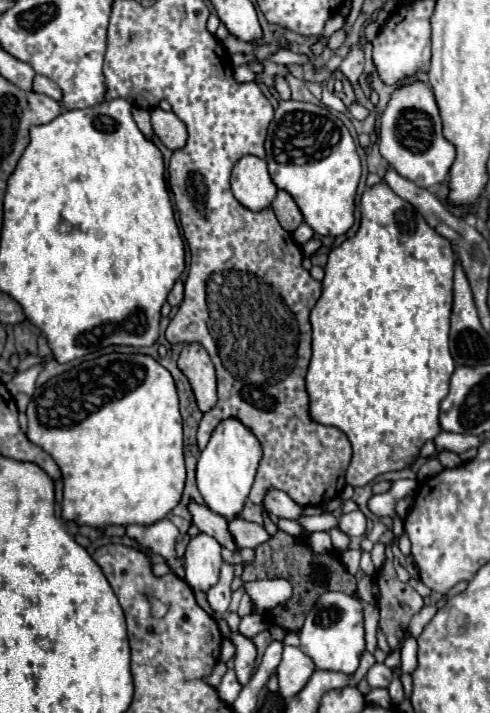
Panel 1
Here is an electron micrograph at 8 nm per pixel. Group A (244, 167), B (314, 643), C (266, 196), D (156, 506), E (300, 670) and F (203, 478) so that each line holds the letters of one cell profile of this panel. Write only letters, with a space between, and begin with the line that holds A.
A C
B
D
E
F

